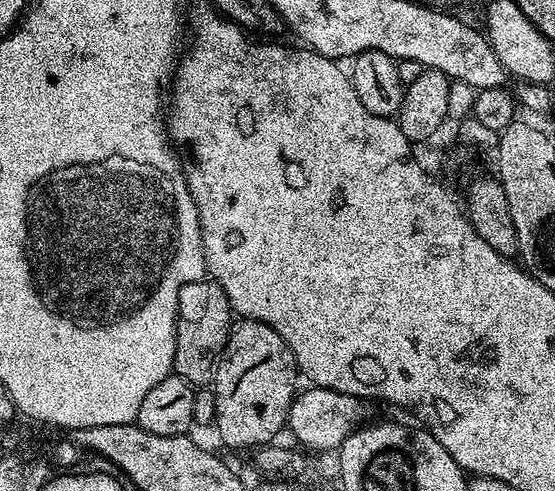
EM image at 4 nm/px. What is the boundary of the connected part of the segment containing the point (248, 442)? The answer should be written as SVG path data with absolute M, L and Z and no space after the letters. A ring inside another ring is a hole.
M250 318L234 321L211 379L218 436L237 450L270 445L276 439L273 437L286 429L289 409L299 393L297 378L299 371L295 356L275 328Z

